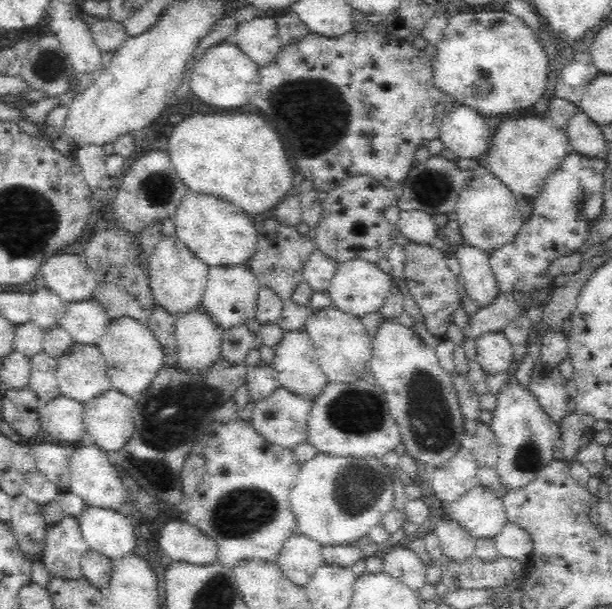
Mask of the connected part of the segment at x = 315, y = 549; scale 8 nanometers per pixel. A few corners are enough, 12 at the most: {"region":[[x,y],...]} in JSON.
{"region":[[295,533],[276,565],[304,588],[324,564],[322,546]]}

